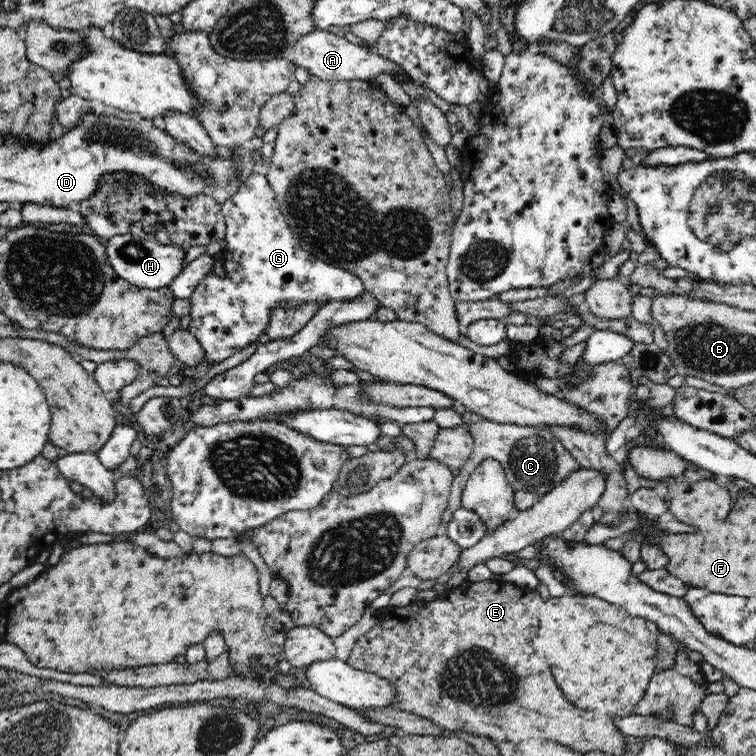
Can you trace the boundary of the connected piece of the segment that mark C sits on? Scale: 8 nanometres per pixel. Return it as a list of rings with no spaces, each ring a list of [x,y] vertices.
[[[444,407],[444,408],[441,408],[441,409],[436,409],[436,410],[435,410],[435,417],[433,418],[433,420],[436,421],[436,422],[438,423],[438,426],[440,426],[441,428],[454,428],[454,426],[460,426],[460,425],[462,425],[462,424],[464,424],[464,425],[466,425],[466,426],[469,426],[469,429],[470,429],[470,431],[471,431],[471,433],[472,433],[472,436],[475,438],[475,448],[474,448],[474,450],[473,450],[473,453],[468,457],[468,460],[464,463],[464,466],[461,466],[460,472],[459,472],[459,475],[458,475],[458,478],[455,479],[455,480],[453,481],[453,484],[452,484],[452,486],[451,486],[451,493],[450,493],[450,496],[449,496],[449,503],[448,503],[447,509],[443,512],[443,517],[441,518],[441,524],[440,524],[440,525],[443,527],[443,530],[446,529],[446,525],[449,523],[449,520],[450,520],[450,518],[451,518],[451,516],[452,516],[452,512],[454,512],[454,510],[458,510],[458,507],[461,506],[461,504],[460,504],[460,496],[462,496],[462,490],[463,490],[463,488],[464,488],[464,484],[465,484],[467,478],[470,476],[470,474],[472,474],[472,472],[474,472],[474,469],[475,469],[481,462],[484,462],[484,460],[486,460],[487,458],[491,458],[491,459],[494,459],[494,460],[497,460],[498,462],[500,462],[500,464],[502,465],[502,467],[504,467],[504,470],[505,470],[505,473],[506,473],[508,482],[513,486],[513,488],[514,488],[515,490],[517,490],[517,491],[523,490],[523,491],[526,491],[526,492],[533,492],[534,494],[539,494],[540,496],[544,496],[547,492],[550,492],[550,490],[552,490],[552,489],[555,487],[555,485],[560,484],[560,482],[562,482],[568,475],[570,475],[570,474],[573,473],[574,471],[578,471],[578,466],[579,466],[579,464],[578,464],[578,462],[576,462],[576,459],[574,458],[574,456],[572,456],[572,453],[562,444],[562,442],[560,442],[560,440],[558,440],[558,437],[555,436],[555,434],[554,434],[552,431],[550,431],[548,428],[528,427],[528,426],[523,426],[523,427],[522,427],[522,426],[516,426],[516,425],[514,425],[514,424],[500,424],[500,423],[496,423],[496,422],[490,422],[489,420],[486,420],[486,419],[483,420],[483,421],[476,422],[476,423],[474,423],[474,424],[467,425],[467,424],[463,423],[462,418],[460,417],[460,415],[461,415],[461,414],[457,414],[456,412],[454,412],[454,411],[452,410],[452,408],[447,409],[446,407]]]

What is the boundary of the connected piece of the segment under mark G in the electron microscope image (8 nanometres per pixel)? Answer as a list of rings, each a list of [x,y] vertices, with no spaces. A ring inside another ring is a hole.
[[[263,170],[252,173],[250,178],[239,186],[238,191],[221,204],[221,211],[226,223],[223,238],[225,247],[221,253],[224,274],[218,275],[211,269],[187,298],[190,301],[188,312],[190,322],[187,330],[200,343],[204,349],[204,360],[212,363],[212,366],[251,344],[255,343],[258,346],[260,344],[258,339],[268,334],[270,330],[270,317],[275,308],[284,308],[287,311],[306,303],[316,303],[321,307],[329,302],[350,302],[363,297],[366,292],[363,282],[355,274],[326,264],[300,248],[299,242],[294,238],[293,232],[285,221],[275,193],[269,186]]]

